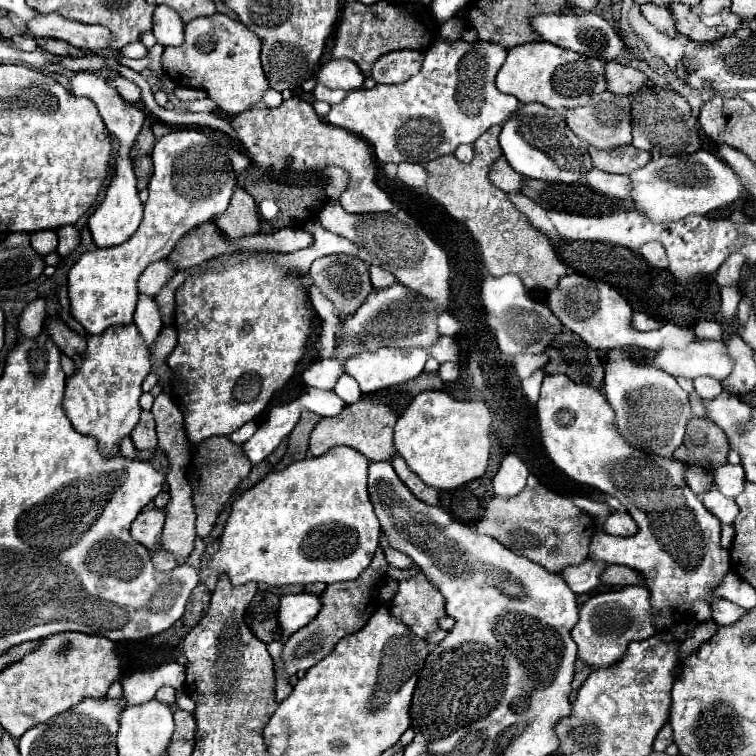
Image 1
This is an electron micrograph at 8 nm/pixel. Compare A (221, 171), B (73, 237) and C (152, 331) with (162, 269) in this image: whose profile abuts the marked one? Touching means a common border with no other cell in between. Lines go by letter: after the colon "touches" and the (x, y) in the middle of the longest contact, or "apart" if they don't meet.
A: touches (143, 271)
B: apart
C: touches (146, 295)

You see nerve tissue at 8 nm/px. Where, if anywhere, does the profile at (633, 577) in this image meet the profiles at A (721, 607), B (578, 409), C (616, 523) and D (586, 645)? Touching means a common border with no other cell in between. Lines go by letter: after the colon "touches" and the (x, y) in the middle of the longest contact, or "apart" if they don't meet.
A: apart
B: touches (633, 569)
C: apart
D: touches (631, 585)

